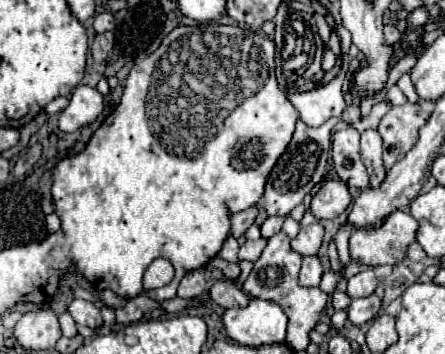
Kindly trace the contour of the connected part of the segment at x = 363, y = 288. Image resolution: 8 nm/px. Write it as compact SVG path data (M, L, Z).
M363 270L363 272L357 272L355 276L349 278L349 284L347 284L347 294L351 298L363 298L363 296L371 296L377 288L377 278L373 274L373 270Z

